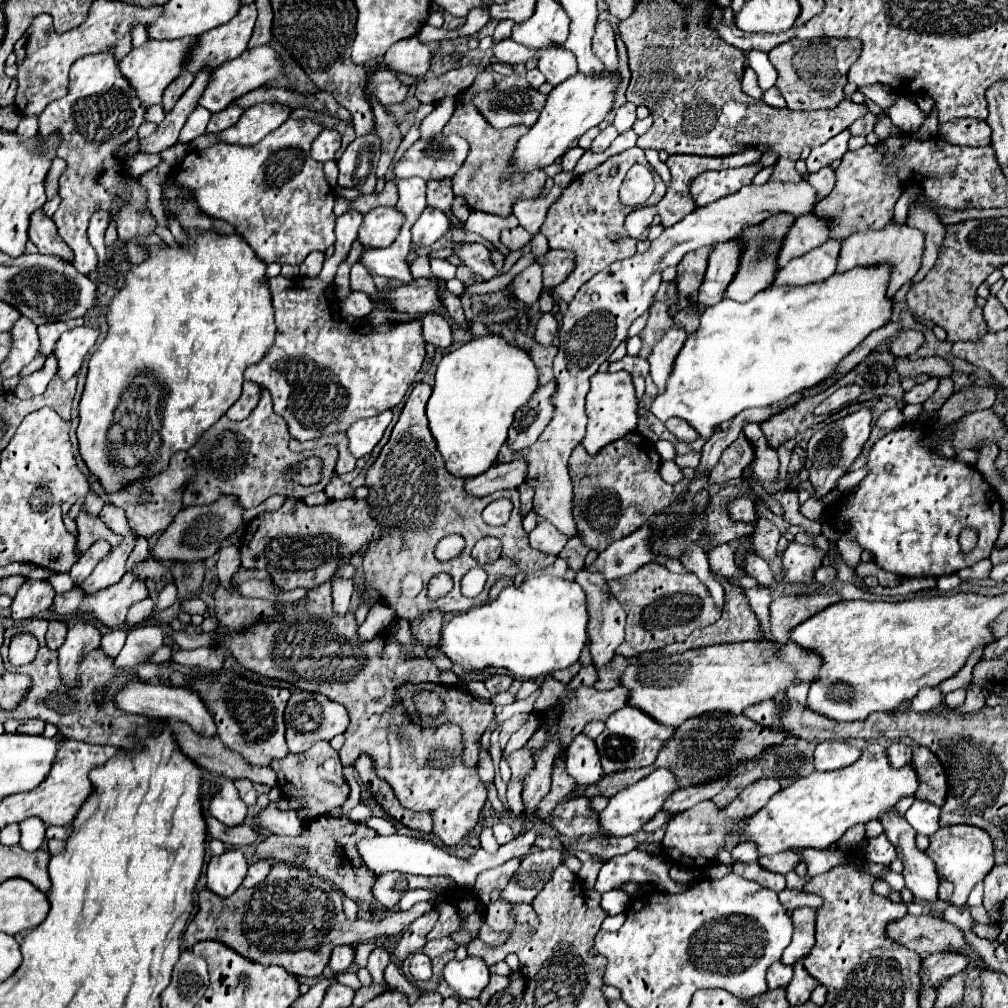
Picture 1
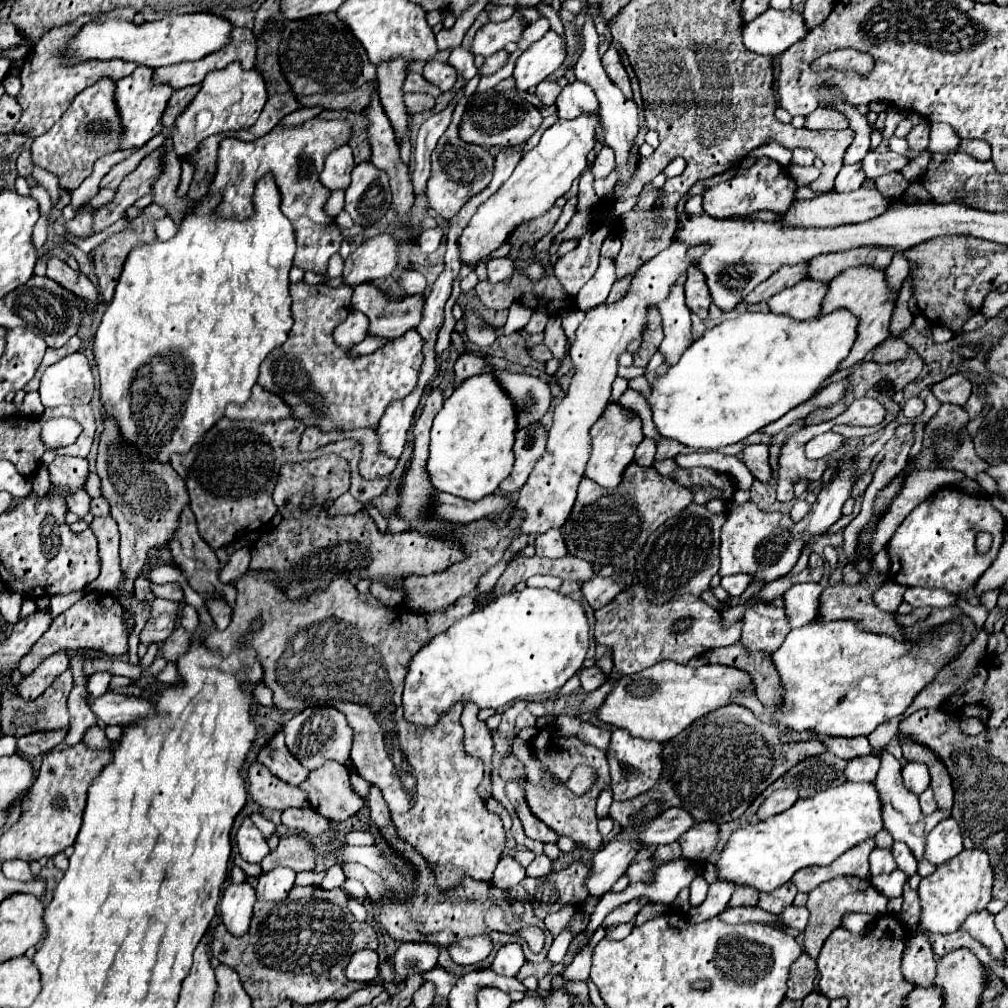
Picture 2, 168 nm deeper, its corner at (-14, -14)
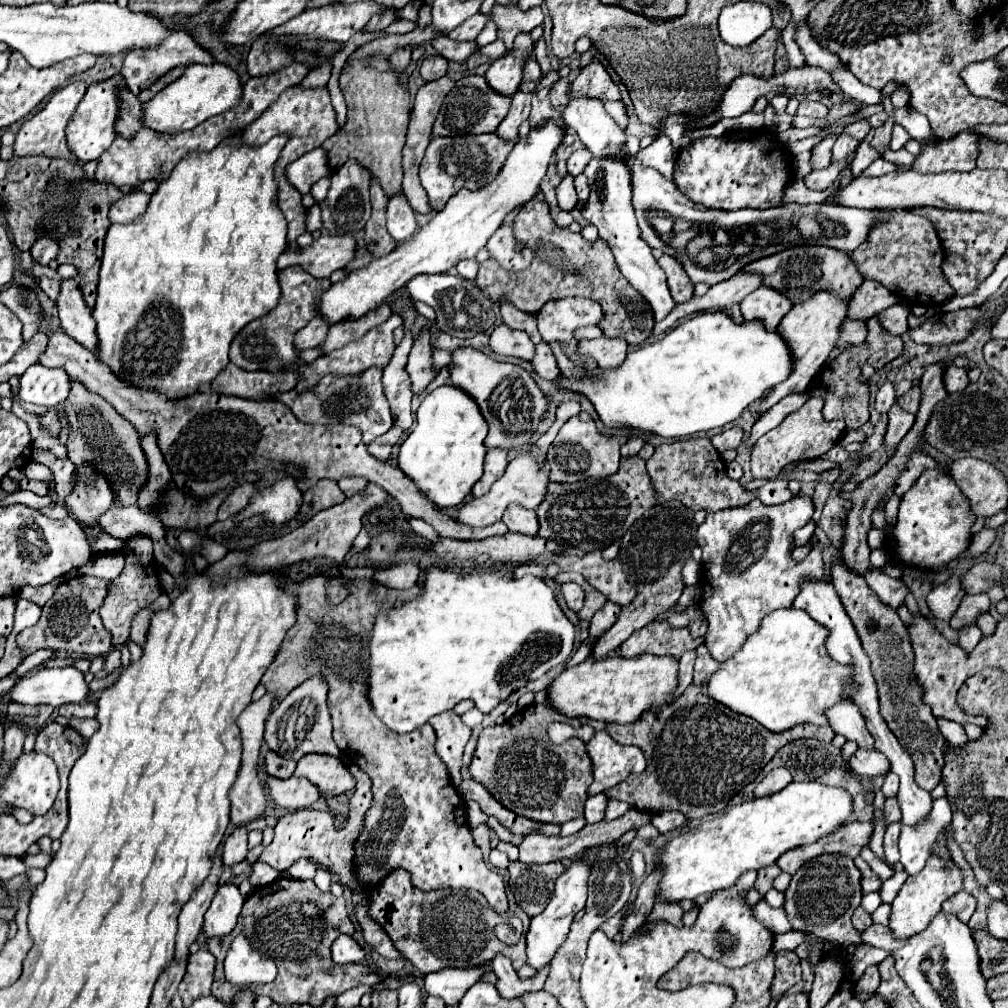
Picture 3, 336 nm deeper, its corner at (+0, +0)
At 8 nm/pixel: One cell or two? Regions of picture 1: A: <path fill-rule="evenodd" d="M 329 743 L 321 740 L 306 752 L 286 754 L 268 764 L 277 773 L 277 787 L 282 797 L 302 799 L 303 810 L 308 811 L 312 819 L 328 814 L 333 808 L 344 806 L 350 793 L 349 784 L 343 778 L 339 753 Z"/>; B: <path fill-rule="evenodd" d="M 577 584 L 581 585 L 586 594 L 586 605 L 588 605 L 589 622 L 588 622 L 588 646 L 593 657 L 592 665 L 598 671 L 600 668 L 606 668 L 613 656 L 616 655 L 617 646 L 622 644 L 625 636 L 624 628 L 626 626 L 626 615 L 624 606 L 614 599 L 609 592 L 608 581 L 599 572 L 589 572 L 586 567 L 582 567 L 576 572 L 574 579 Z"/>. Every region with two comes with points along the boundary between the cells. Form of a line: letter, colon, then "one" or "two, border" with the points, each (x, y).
A: one
B: one

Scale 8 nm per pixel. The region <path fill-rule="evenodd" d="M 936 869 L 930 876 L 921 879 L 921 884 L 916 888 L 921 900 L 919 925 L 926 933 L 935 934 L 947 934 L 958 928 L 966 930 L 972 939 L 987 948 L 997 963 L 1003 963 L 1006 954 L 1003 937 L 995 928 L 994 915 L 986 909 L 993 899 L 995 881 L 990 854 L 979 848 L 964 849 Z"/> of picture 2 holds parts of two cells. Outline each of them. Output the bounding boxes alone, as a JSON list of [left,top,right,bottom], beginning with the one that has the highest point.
[[919,849,995,934],[960,909,1005,963]]

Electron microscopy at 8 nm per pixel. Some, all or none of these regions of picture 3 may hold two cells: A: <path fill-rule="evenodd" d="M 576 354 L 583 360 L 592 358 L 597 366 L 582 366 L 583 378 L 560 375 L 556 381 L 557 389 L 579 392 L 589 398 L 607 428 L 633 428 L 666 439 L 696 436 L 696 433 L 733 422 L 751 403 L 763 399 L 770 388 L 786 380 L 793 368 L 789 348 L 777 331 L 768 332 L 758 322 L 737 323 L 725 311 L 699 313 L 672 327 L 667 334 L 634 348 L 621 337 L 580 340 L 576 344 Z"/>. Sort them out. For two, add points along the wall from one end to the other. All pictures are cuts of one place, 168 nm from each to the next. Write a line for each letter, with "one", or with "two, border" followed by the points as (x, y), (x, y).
A: two, border (631, 348), (615, 367), (601, 367), (597, 365)

